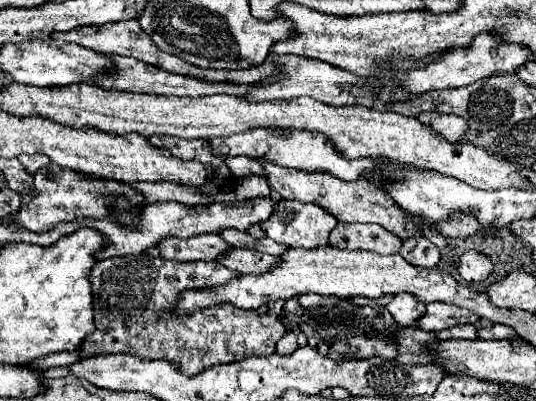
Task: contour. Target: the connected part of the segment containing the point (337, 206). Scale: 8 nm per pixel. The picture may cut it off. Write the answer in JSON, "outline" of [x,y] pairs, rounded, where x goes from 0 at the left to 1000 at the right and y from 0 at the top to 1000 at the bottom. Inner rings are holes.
{"outline":[[[481,394],[481,409],[489,409],[489,419],[496,429],[500,464],[507,474],[515,474],[522,484],[522,494],[530,494],[530,499],[586,504],[586,509],[601,514],[604,524],[619,529],[631,544],[631,554],[698,554],[698,559],[709,559],[724,579],[746,589],[750,599],[761,589],[784,584],[784,574],[769,554],[757,549],[757,534],[746,524],[746,514],[739,514],[739,504],[731,504],[731,494],[724,494],[720,479],[701,474],[701,464],[694,464],[679,444],[668,444],[660,454],[646,454],[646,449],[619,439],[616,429],[571,429],[571,424],[556,424],[556,419],[534,419],[534,414],[519,414],[496,394]]]}

